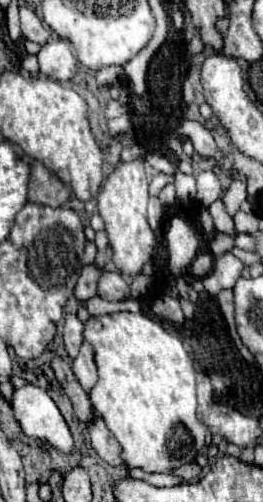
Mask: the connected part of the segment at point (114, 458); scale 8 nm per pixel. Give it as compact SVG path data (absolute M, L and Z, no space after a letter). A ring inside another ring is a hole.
M94 417L94 421L90 423L90 437L92 437L92 447L106 463L124 465L124 459L120 457L122 449L118 445L116 437L110 433L106 423L102 421L102 417Z

